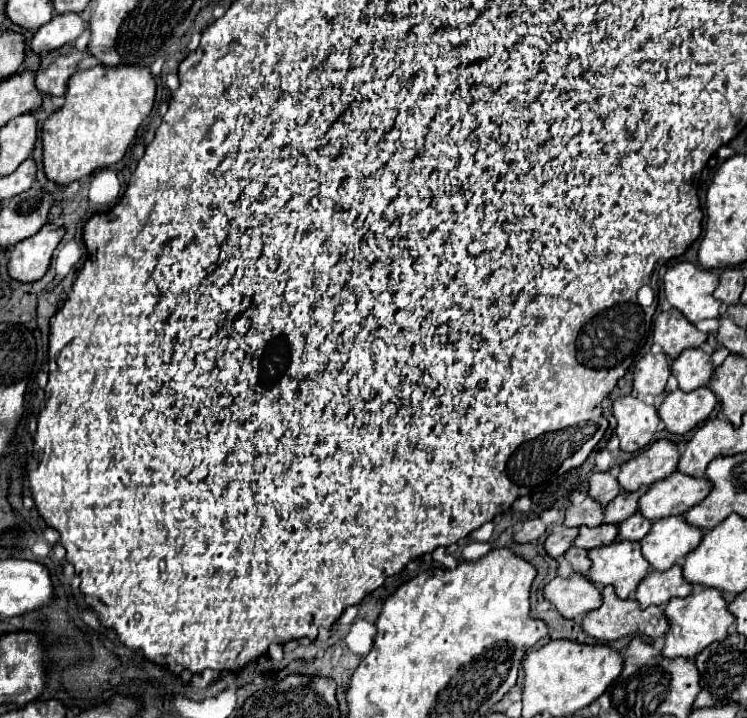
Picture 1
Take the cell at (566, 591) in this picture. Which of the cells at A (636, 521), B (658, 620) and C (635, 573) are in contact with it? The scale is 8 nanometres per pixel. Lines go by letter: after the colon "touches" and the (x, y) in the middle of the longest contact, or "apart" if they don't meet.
A: apart
B: touches (597, 607)
C: touches (594, 582)

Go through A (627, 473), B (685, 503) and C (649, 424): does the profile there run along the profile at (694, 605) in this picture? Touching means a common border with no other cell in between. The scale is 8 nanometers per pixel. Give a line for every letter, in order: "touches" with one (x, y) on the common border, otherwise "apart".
A: apart
B: apart
C: apart

